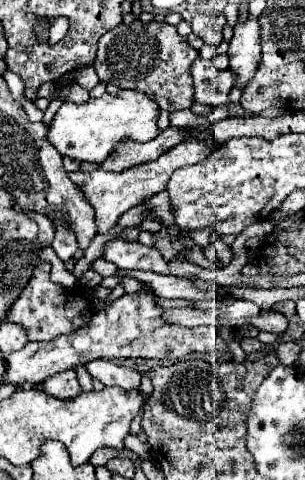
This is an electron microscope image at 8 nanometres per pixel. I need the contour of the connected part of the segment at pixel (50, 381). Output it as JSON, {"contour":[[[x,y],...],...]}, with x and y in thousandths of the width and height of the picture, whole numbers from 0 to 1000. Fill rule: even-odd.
{"contour":[[[210,773],[210,777],[190,777],[190,781],[170,781],[157,790],[144,790],[144,815],[170,827],[190,827],[190,831],[236,831],[249,823],[262,823],[262,802],[256,802],[256,790],[249,790],[249,773]]]}

